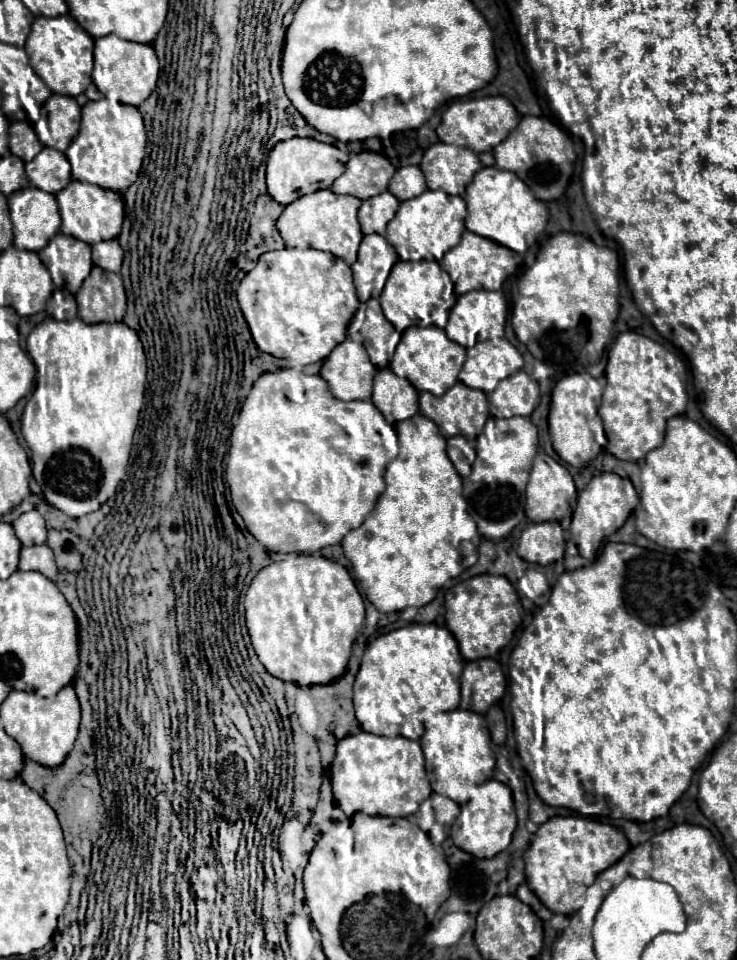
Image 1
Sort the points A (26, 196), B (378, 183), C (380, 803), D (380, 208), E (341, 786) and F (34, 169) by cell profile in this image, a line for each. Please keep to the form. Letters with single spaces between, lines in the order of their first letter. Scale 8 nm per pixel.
A
B
C E
D
F

